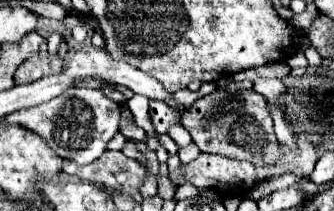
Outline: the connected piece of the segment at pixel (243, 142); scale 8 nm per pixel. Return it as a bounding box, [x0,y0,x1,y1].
[182,89,282,165]

